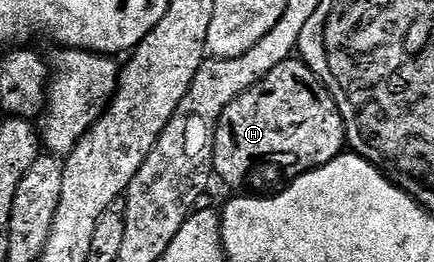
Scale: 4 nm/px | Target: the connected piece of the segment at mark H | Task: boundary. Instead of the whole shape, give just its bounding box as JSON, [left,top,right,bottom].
[213,58,346,184]

